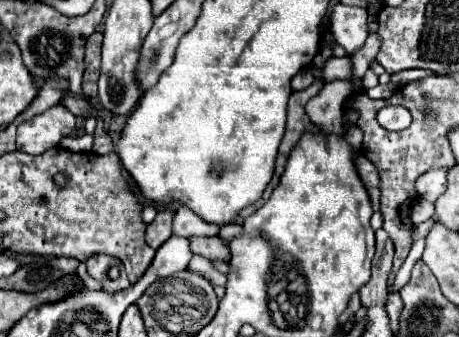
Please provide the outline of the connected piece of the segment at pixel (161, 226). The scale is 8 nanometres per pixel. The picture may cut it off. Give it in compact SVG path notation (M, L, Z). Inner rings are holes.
M160 209L156 219L148 225L146 241L152 249L158 249L172 235L172 219L174 219L172 209Z

